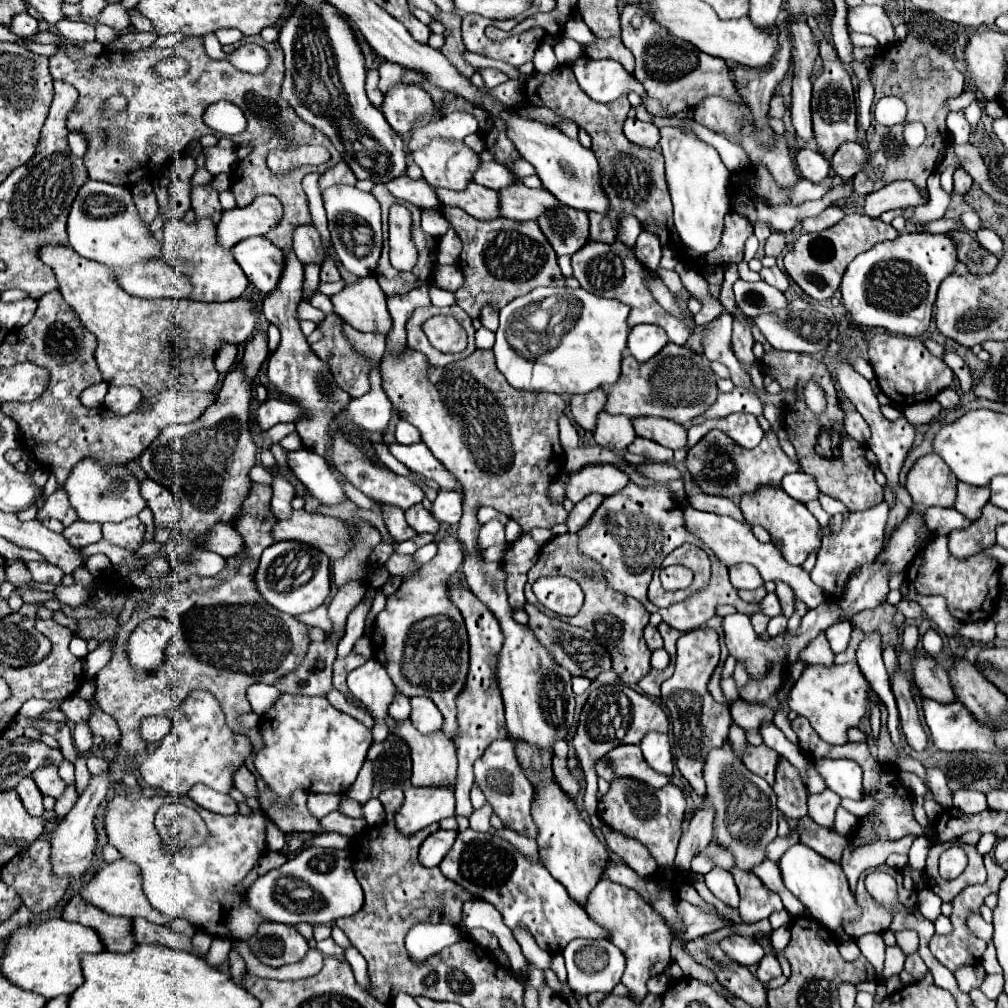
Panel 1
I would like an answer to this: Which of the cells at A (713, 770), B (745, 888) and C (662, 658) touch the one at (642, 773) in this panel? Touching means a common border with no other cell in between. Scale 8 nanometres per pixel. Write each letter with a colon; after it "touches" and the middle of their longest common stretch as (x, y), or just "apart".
A: apart
B: apart
C: apart

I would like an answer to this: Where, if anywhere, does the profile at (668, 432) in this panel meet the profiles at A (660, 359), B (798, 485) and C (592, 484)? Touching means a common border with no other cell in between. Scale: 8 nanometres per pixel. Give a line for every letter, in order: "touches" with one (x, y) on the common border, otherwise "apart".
A: touches (661, 417)
B: apart
C: apart

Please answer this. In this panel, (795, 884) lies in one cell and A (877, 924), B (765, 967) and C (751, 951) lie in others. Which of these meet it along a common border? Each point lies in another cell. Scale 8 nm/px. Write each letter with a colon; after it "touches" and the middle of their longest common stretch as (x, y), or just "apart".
A: touches (858, 908)
B: apart
C: apart

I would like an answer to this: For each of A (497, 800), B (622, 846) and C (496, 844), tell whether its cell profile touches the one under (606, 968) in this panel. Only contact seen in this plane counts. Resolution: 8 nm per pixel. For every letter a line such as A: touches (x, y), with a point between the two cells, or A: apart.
A: apart
B: apart
C: touches (583, 938)

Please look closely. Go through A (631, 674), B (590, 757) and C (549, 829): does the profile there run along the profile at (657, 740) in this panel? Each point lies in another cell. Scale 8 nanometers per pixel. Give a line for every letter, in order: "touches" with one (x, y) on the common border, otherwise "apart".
A: apart
B: touches (651, 732)
C: apart

